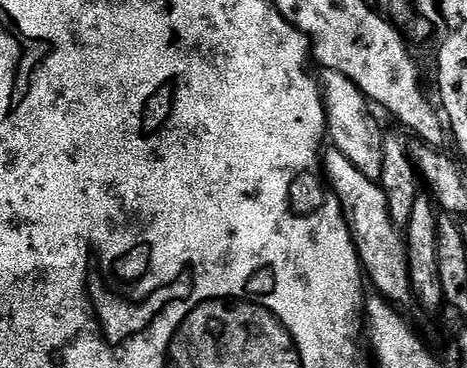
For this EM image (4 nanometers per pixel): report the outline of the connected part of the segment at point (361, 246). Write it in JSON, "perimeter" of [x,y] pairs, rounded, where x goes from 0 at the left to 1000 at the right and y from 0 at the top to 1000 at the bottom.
{"perimeter":[[[702,399],[690,416],[690,467],[711,527],[728,546],[728,568],[754,630],[754,658],[762,663],[762,690],[771,698],[771,728],[807,799],[850,834],[882,829],[882,761],[874,723],[874,671],[865,663],[859,625],[835,595],[835,568],[827,530],[812,492],[794,492],[732,410]]]}

